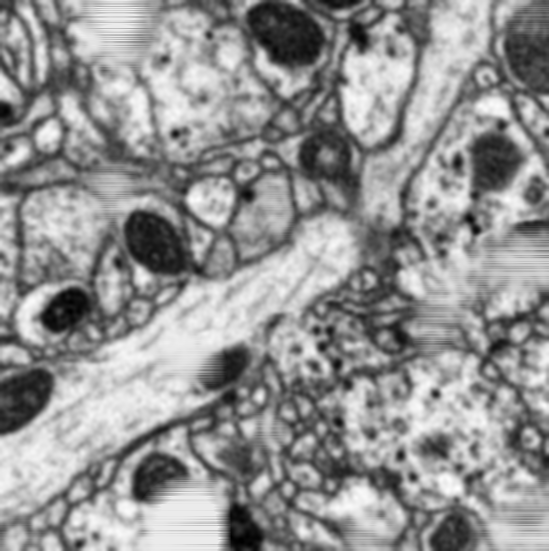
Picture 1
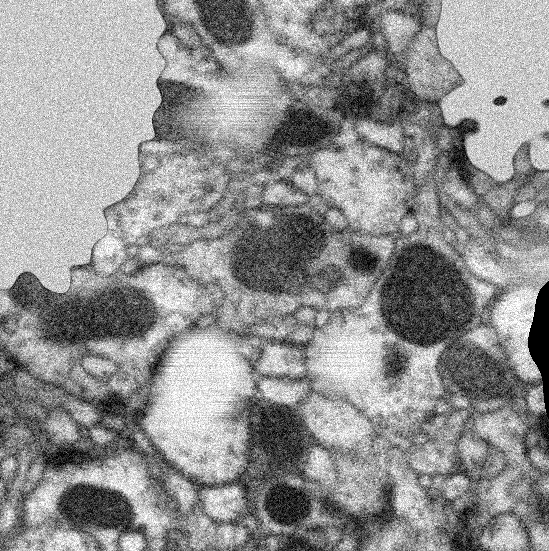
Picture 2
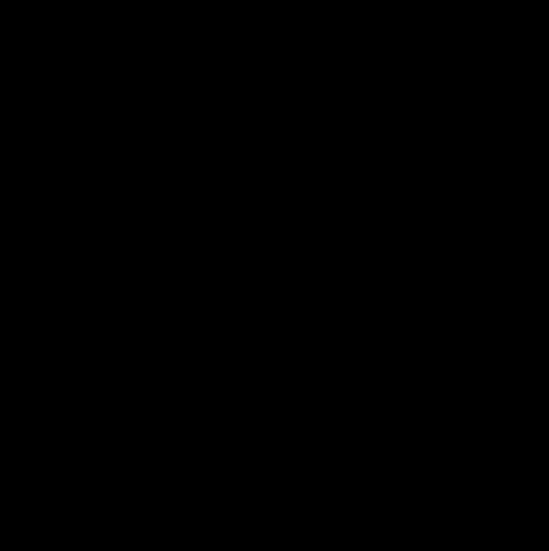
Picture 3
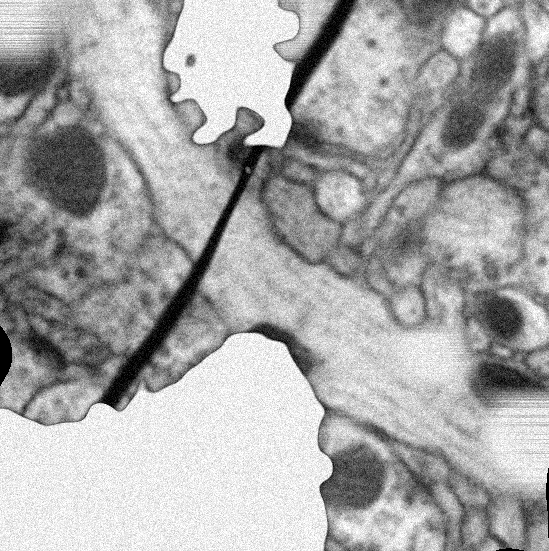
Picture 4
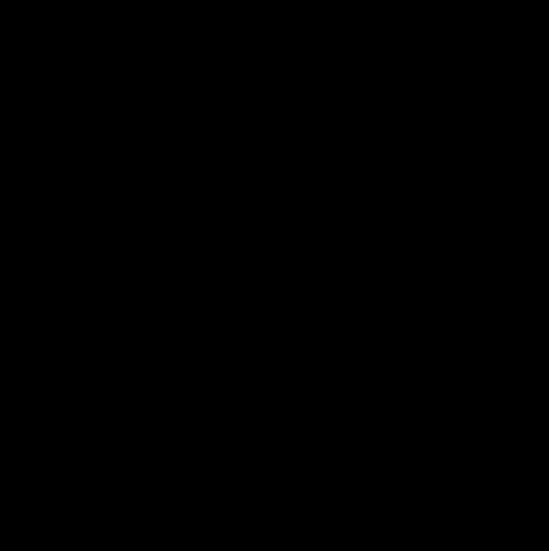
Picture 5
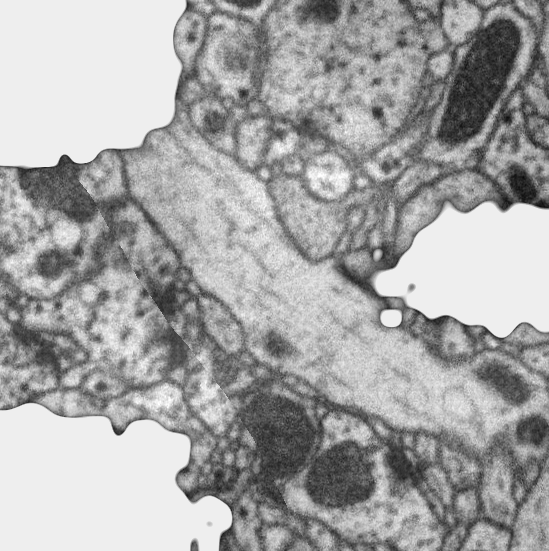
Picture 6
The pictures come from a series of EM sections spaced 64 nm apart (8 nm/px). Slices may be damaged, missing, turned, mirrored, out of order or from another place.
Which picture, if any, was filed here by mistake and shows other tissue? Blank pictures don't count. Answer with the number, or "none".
2

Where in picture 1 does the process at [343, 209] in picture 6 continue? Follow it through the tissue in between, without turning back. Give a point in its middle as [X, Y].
[264, 211]

